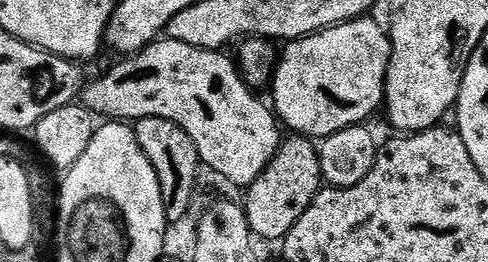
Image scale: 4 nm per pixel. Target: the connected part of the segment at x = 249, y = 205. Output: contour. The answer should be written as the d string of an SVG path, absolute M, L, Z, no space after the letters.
M289 135L284 138L281 148L271 163L248 186L249 193L243 200L247 223L254 238L280 242L299 223L303 211L323 188L321 176L321 154L318 146L308 137Z

